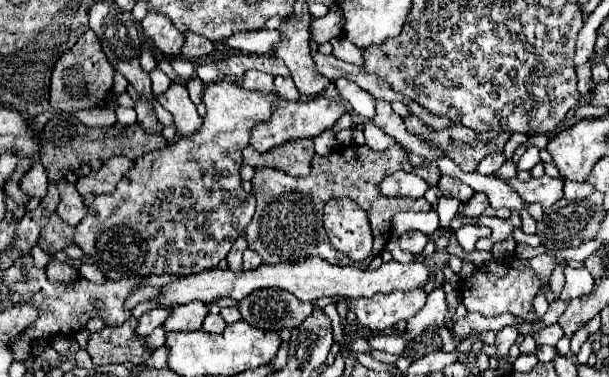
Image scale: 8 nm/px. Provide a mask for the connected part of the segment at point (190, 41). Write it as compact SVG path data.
M186 32L186 42L182 46L182 56L188 60L200 58L200 56L208 56L214 52L214 44L194 32Z

